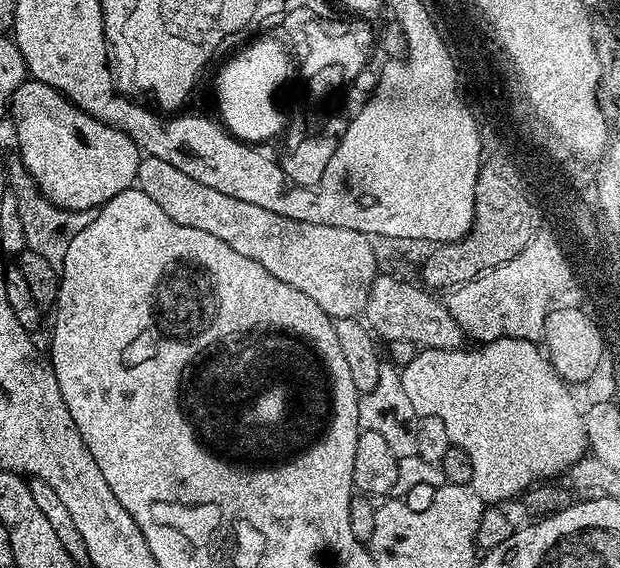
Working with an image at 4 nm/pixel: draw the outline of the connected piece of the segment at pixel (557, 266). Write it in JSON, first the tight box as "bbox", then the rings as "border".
{"bbox":[444,232,580,344],"border":[[[539,232],[534,239],[520,252],[520,256],[512,256],[499,266],[485,270],[479,278],[466,282],[463,286],[453,287],[445,295],[444,301],[452,320],[462,330],[467,339],[475,338],[475,343],[485,344],[501,338],[523,338],[529,342],[538,342],[544,332],[544,324],[550,311],[559,306],[578,306],[580,300],[579,280],[575,267],[571,265],[561,244],[553,233]]]}

